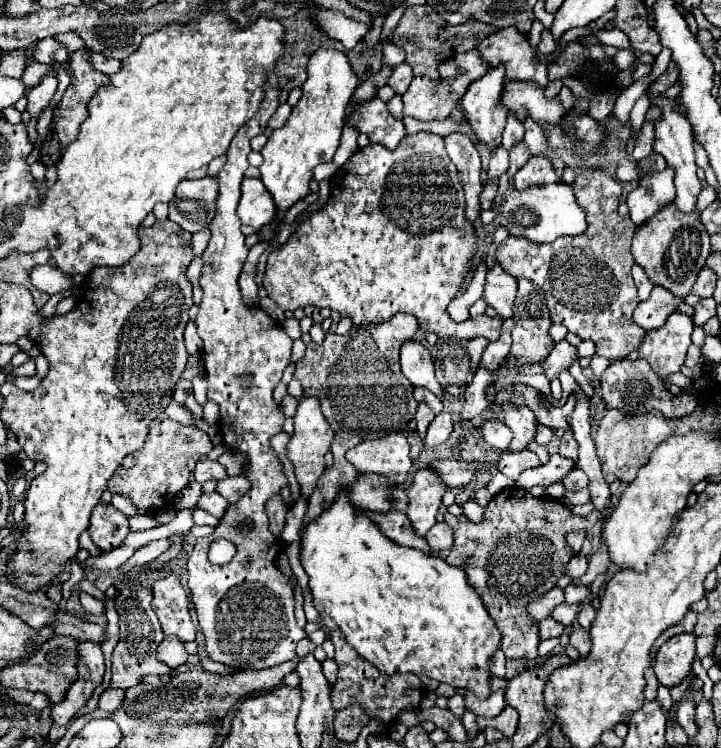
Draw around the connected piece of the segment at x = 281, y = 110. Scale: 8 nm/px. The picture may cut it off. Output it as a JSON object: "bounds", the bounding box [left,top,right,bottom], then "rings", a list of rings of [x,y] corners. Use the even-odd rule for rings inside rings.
{"bounds":[267,104,291,130],"rings":[[[279,104],[279,108],[275,110],[275,114],[271,116],[271,120],[269,120],[269,124],[267,124],[267,126],[269,126],[271,130],[281,128],[281,126],[287,122],[289,114],[291,114],[291,106],[289,106],[289,104]]]}

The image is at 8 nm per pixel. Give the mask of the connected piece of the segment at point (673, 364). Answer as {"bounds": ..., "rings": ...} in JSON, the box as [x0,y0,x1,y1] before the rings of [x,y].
{"bounds":[639,312,693,376],"rings":[[[675,312],[661,328],[649,330],[639,346],[639,358],[645,358],[659,376],[679,372],[691,346],[693,320],[687,314]]]}

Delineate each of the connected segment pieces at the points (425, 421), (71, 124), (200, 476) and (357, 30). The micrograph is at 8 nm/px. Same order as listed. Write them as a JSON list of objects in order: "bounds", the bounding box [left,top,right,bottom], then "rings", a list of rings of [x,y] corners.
[{"bounds":[415,402,435,438],"rings":[[[421,402],[421,404],[419,404],[419,408],[417,408],[417,414],[415,414],[415,422],[417,422],[417,430],[419,430],[421,438],[425,436],[427,426],[431,424],[431,420],[433,420],[433,418],[435,418],[433,410],[431,410],[425,402]]]},{"bounds":[53,48,109,154],"rings":[[[79,48],[71,54],[69,58],[69,78],[71,78],[71,84],[67,86],[61,102],[53,108],[53,134],[57,136],[59,140],[59,150],[61,154],[65,152],[65,148],[69,146],[69,142],[73,142],[73,138],[77,138],[77,132],[79,132],[79,124],[89,116],[87,112],[87,104],[89,100],[93,98],[93,92],[97,92],[101,86],[109,84],[109,76],[95,70],[93,68],[93,62],[91,62],[91,52],[87,48]]]},{"bounds":[193,460,227,484],"rings":[[[199,460],[195,470],[193,470],[193,476],[195,476],[195,480],[199,484],[203,484],[207,480],[223,480],[223,478],[227,478],[225,468],[219,462],[211,462],[211,460]]]},{"bounds":[317,10,371,50],"rings":[[[325,10],[325,12],[317,12],[317,22],[321,24],[321,30],[327,32],[327,36],[339,40],[347,50],[353,50],[355,44],[367,34],[367,30],[371,28],[369,24],[361,24],[355,22],[351,18],[347,18],[341,12],[333,12],[333,10]]]}]

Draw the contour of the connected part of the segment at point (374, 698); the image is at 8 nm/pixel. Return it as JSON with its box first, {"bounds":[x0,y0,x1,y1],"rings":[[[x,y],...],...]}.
{"bounds":[331,628,423,724],"rings":[[[339,628],[331,630],[331,642],[335,644],[335,662],[339,666],[337,682],[331,688],[333,710],[341,710],[341,708],[345,708],[349,704],[363,704],[371,718],[379,720],[381,724],[389,724],[389,722],[393,722],[399,716],[399,712],[417,710],[419,708],[419,702],[421,702],[421,696],[423,696],[423,688],[421,688],[419,676],[415,676],[415,674],[393,674],[393,676],[387,676],[387,674],[379,672],[373,664],[363,660],[345,642],[345,636],[343,636],[343,632]]]}

